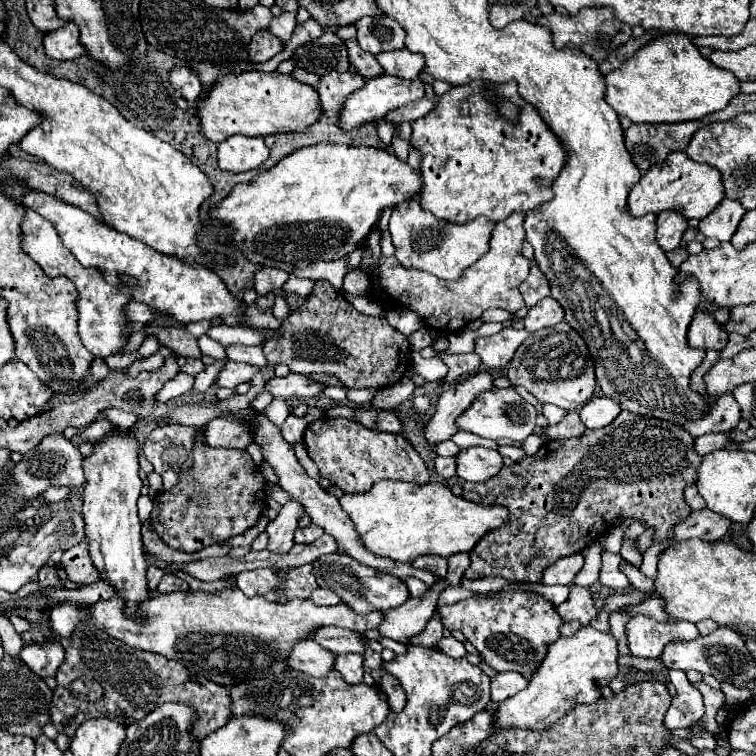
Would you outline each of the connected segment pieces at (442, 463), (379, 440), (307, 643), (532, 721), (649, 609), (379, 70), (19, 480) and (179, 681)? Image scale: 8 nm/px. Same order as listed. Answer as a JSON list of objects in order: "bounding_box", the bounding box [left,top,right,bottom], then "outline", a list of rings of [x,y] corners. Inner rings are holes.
[{"bounding_box":[435,457,455,479],"outline":[[[435,457],[435,471],[443,479],[453,477],[455,475],[455,457]]]},{"bounding_box":[303,419,429,493],"outline":[[[317,419],[307,425],[303,433],[303,443],[309,457],[317,463],[319,475],[329,479],[333,485],[345,493],[369,491],[369,487],[381,479],[409,481],[425,485],[429,481],[427,467],[413,445],[401,433],[381,433],[363,427],[353,419]]]},{"bounding_box":[289,639,335,677],"outline":[[[305,639],[293,647],[293,655],[289,657],[289,667],[309,673],[311,677],[327,677],[333,669],[335,653],[321,647],[319,643]]]},{"bounding_box":[495,625,617,731],"outline":[[[587,625],[571,637],[559,637],[549,645],[545,663],[541,663],[533,675],[529,687],[507,701],[497,703],[495,731],[509,729],[513,725],[541,731],[561,719],[561,715],[571,711],[577,703],[595,703],[595,699],[601,697],[599,687],[609,685],[617,673],[617,639],[611,633],[603,633]]]},{"bounding_box":[629,597,671,623],"outline":[[[651,597],[651,599],[635,605],[635,607],[629,607],[629,611],[631,611],[631,615],[643,613],[643,615],[649,615],[649,617],[653,617],[657,621],[671,623],[671,619],[665,619],[665,611],[661,611],[661,599],[657,599],[657,597]]]},{"bounding_box":[345,39,383,79],"outline":[[[355,39],[347,41],[345,45],[349,51],[349,61],[357,69],[359,75],[363,75],[365,79],[373,79],[377,75],[383,75],[383,67],[377,63],[377,59],[373,55],[369,55],[367,51],[361,51],[361,47],[357,47]]]},{"bounding_box":[1,435,85,501],"outline":[[[49,435],[49,439],[45,439],[37,449],[23,455],[23,461],[11,469],[9,479],[5,483],[1,483],[1,487],[11,499],[25,499],[25,501],[37,497],[51,485],[77,489],[85,483],[83,459],[85,457],[65,435]]]},{"bounding_box":[51,623,231,741],"outline":[[[81,623],[69,637],[61,637],[59,643],[65,649],[65,661],[57,669],[57,687],[53,691],[51,723],[59,733],[73,737],[77,727],[95,717],[107,717],[131,725],[141,721],[145,715],[161,707],[163,703],[185,703],[195,709],[197,719],[191,725],[191,735],[197,741],[203,741],[209,733],[229,723],[231,715],[231,697],[225,687],[211,683],[203,675],[195,675],[177,661],[169,661],[163,655],[141,651],[125,645],[123,641],[107,635],[97,629],[93,623]],[[77,677],[93,677],[103,683],[105,699],[101,703],[85,703],[69,693],[69,683]]]}]

